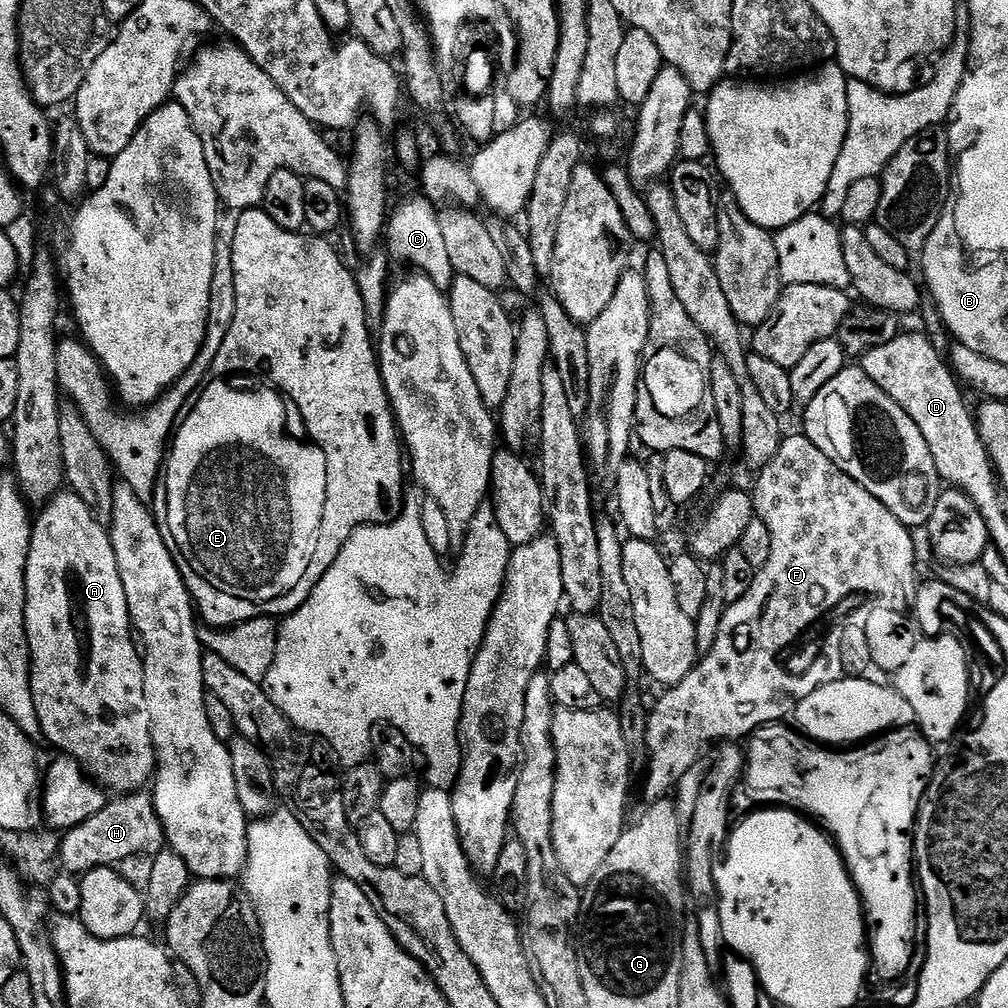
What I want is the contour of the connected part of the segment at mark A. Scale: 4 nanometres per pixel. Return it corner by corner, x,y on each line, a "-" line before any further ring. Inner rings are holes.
61,490
48,501
47,504
43,505
39,509
40,517
37,515
35,517
34,523
32,525
32,541
30,542
30,550
28,551
28,561
26,562
26,574
24,575
24,581
26,582
26,606
24,607
24,629
26,630
26,639
28,639
28,658
30,661
30,671
32,673
32,698
34,700
34,710
36,711
36,723
38,725
39,731
44,732
44,736
53,744
57,749
57,753
63,754
65,756
70,756
72,759
80,763
81,769
87,772
97,784
103,786
105,789
111,790
116,794
127,794
134,792
145,787
144,784
153,779
154,776
154,753
152,750
152,735
148,730
148,712
144,708
144,661
138,655
137,645
134,643
134,629
132,626
132,619
128,613
128,603
126,602
126,590
122,586
122,574
118,574
118,558
114,558
114,546
112,545
112,537
110,535
109,529
105,527
103,523
98,519
96,513
92,511
90,506
86,504
76,494
71,490

